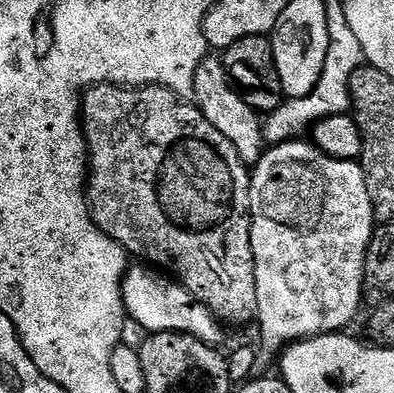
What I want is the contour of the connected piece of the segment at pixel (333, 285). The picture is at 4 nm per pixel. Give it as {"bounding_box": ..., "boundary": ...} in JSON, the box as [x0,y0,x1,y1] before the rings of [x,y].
{"bounding_box":[248,139,377,350],"boundary":[[[295,139],[273,144],[264,151],[250,173],[248,186],[248,216],[252,222],[250,227],[250,243],[254,251],[254,283],[258,287],[258,311],[256,321],[260,325],[260,341],[268,349],[283,350],[297,341],[306,341],[309,337],[321,337],[323,333],[339,333],[347,330],[348,324],[356,317],[360,309],[360,300],[365,300],[364,292],[364,264],[366,263],[366,251],[370,247],[370,239],[377,228],[376,212],[372,209],[370,191],[366,187],[364,168],[359,161],[343,161],[327,157],[321,149],[311,143]]]}

